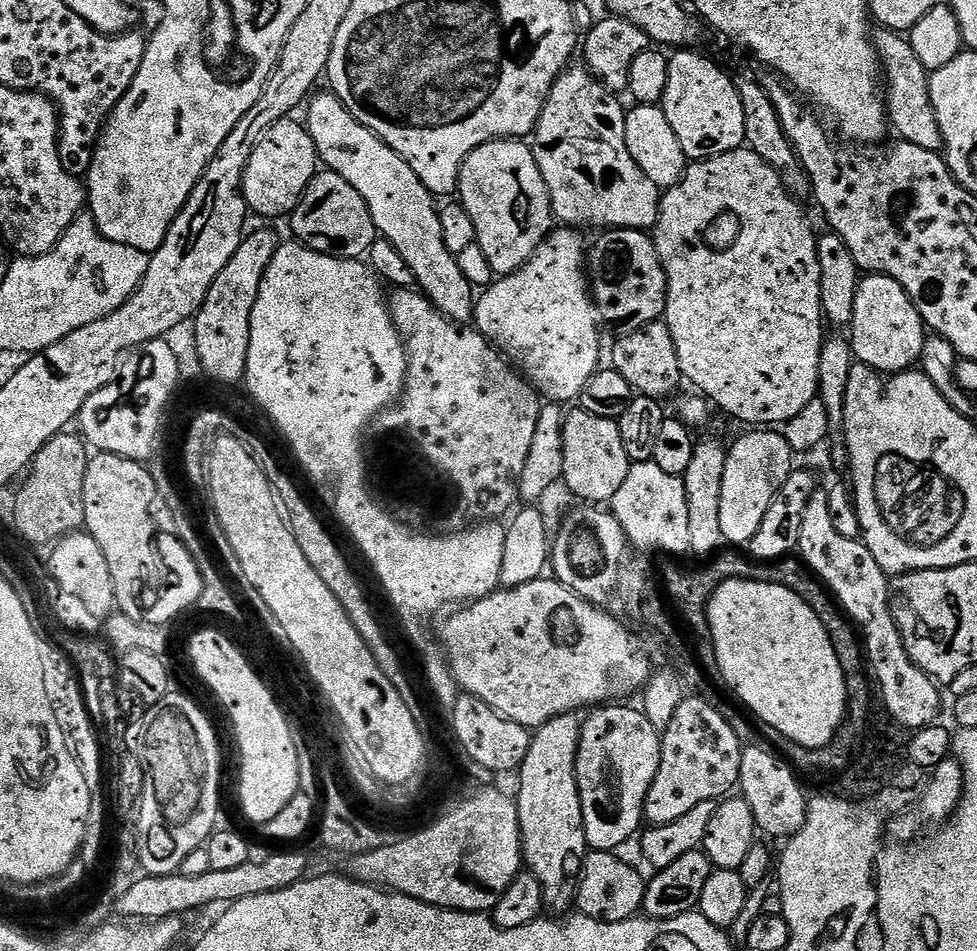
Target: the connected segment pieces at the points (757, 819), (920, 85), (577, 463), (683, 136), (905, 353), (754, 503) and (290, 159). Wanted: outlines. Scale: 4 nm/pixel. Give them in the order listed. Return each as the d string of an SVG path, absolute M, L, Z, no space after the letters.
M762 747L744 748L738 792L750 806L756 827L763 835L765 832L768 836L791 838L798 834L798 830L802 830L808 813L809 797L804 796L800 789L800 784L796 781L797 773L775 751L767 752Z
M887 30L877 31L874 43L882 69L884 103L888 114L891 131L899 139L910 142L914 146L922 146L922 150L940 152L944 139L938 130L938 118L934 114L934 106L930 102L929 71L922 66L918 54L914 54L911 39L899 32Z
M583 410L569 411L564 418L562 434L563 487L568 487L584 502L610 502L626 482L630 461L626 446L622 446L619 423L610 418L598 418Z
M676 50L671 53L666 74L666 94L662 101L666 119L674 129L674 134L678 134L678 143L692 162L734 152L745 143L744 107L742 98L738 98L735 79L731 75L728 77L714 61L698 53L696 50Z
M868 274L854 294L854 318L850 325L852 355L859 363L881 374L895 374L915 369L920 363L926 339L926 325L914 302L889 276Z
M748 430L727 449L726 470L722 470L722 502L718 506L718 518L722 521L722 534L732 546L747 546L758 534L774 494L794 471L794 453L780 430Z
M296 118L274 122L256 139L252 145L250 162L244 167L244 201L253 213L260 216L291 217L306 186L315 178L318 171L316 147L310 138L307 127Z

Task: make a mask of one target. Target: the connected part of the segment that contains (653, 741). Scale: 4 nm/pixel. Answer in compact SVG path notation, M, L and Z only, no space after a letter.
M600 706L587 713L588 720L586 716L580 730L580 745L576 755L576 785L582 802L584 833L589 849L597 852L620 850L632 835L635 837L641 831L644 803L660 765L661 729L655 728L639 707L612 707L616 706Z

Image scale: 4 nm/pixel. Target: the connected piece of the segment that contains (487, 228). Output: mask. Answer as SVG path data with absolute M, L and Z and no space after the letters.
M523 139L491 140L478 146L460 167L458 202L474 222L476 244L497 277L517 272L554 228L552 199L531 147Z

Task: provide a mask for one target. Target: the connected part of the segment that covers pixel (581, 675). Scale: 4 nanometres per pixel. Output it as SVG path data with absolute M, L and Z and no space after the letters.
M541 578L534 582L526 582L526 586L517 588L500 588L491 592L486 598L471 601L461 612L456 612L440 628L440 644L442 655L448 665L448 670L453 681L461 684L463 691L469 696L477 696L482 702L486 702L499 716L507 720L518 722L523 728L535 730L546 722L550 722L555 716L567 716L591 709L593 706L600 706L605 701L612 702L615 696L624 696L627 692L639 693L647 684L649 676L654 671L654 665L648 661L649 653L645 645L640 644L636 636L631 636L618 621L612 616L607 616L603 607L591 604L589 600L583 600L577 592L571 592L565 584L555 578Z

